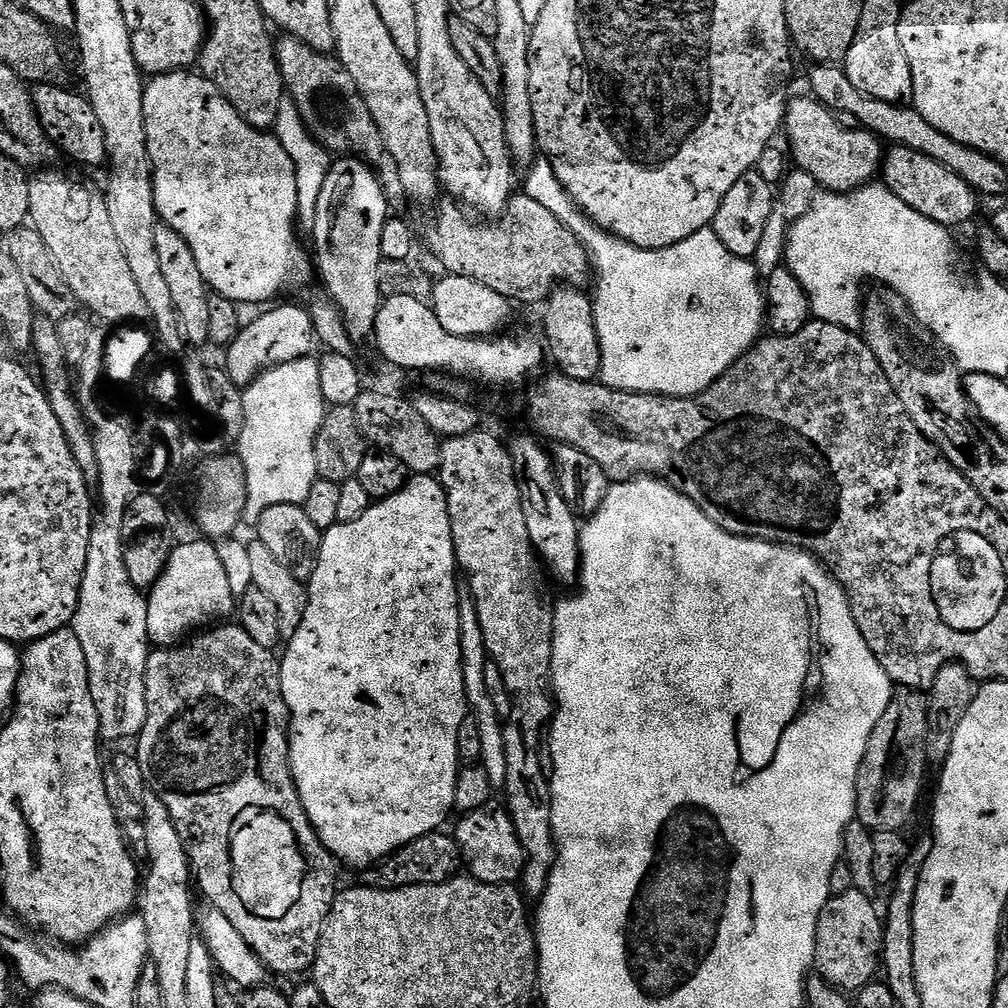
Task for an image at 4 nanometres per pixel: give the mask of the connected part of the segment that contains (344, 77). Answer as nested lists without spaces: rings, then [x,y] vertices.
[[[284,38],[284,41],[276,44],[276,61],[287,95],[298,106],[304,125],[312,132],[314,139],[328,149],[329,153],[351,154],[372,165],[389,201],[403,201],[405,195],[400,167],[394,158],[390,158],[382,142],[382,134],[378,134],[378,126],[374,126],[374,118],[370,118],[370,110],[360,97],[354,78],[350,78],[339,59],[335,55],[314,50],[301,40]]]

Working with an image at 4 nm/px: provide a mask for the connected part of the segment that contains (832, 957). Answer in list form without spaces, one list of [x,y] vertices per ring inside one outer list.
[[[851,891],[826,902],[816,927],[815,971],[845,994],[855,994],[877,979],[884,950],[884,922],[867,892]]]

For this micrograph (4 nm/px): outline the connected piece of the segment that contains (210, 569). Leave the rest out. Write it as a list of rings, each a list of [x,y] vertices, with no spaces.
[[[204,538],[199,539],[192,540],[189,544],[177,543],[173,547],[166,562],[166,570],[147,593],[148,639],[156,648],[171,648],[193,630],[223,621],[231,617],[228,616],[231,612],[233,615],[237,611],[238,598],[230,590],[230,581],[226,578],[222,558],[218,558],[216,544]]]

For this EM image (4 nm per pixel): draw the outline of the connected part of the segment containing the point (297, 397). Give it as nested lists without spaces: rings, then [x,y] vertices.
[[[316,358],[286,362],[260,373],[244,388],[246,426],[242,426],[238,455],[246,470],[245,525],[255,526],[270,506],[302,506],[318,478],[314,448],[326,411],[319,370]]]

